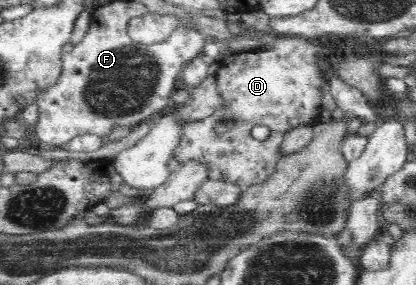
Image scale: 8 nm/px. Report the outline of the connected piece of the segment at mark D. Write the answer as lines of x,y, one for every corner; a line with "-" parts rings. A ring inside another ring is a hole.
295,36
278,37
271,42
268,50
248,51
239,54
231,54
223,61
220,61
220,68
216,73
217,90
223,98
223,107
217,109
209,117
193,122
187,121
181,127
181,139
179,145
173,149
173,157
177,161
187,163
191,160
199,160
207,164
209,178
231,182
239,187
249,187
253,184
263,183
272,173
275,173
280,155
280,147
284,135
301,126
313,126
319,119
323,93
321,87
326,83
325,78
318,67
318,62
328,61
332,55
329,43
321,41
310,41
-
255,125
269,127
270,134
263,141
258,141
251,136
251,129

